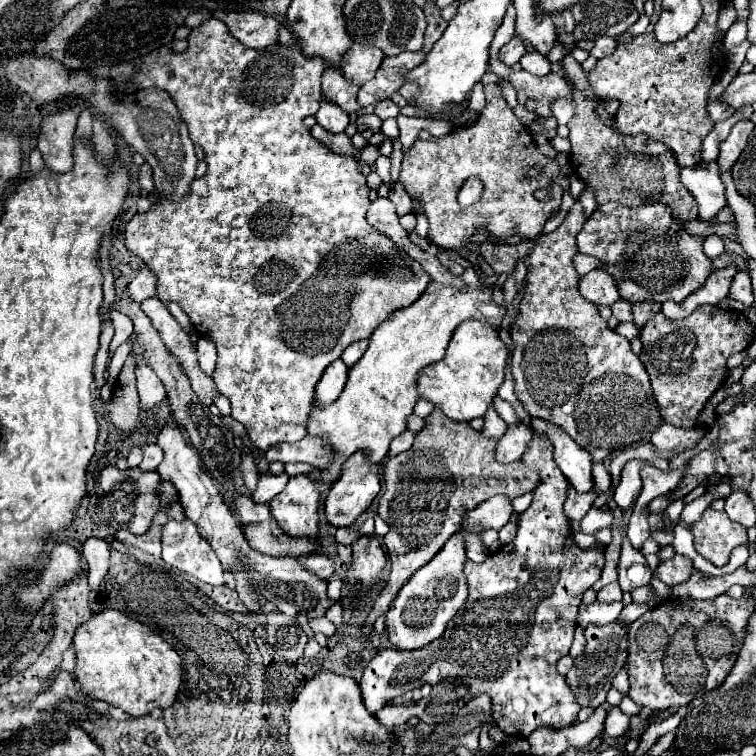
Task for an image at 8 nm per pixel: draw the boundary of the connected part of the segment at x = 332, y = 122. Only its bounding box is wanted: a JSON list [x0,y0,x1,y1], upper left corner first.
[315,99,349,133]

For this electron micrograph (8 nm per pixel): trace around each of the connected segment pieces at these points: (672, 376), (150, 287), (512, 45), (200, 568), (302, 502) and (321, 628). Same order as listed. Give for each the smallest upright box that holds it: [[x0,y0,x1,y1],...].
[[641,305,755,427],[125,269,155,303],[501,35,527,67],[161,519,225,585],[269,475,321,541],[309,617,335,637]]

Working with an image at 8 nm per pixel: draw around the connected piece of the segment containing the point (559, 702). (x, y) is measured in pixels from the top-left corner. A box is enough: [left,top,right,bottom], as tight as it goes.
[361,417,629,737]

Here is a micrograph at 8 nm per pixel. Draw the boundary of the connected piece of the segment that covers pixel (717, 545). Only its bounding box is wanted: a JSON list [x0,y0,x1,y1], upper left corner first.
[689,507,747,567]

